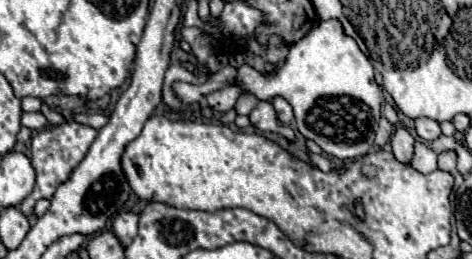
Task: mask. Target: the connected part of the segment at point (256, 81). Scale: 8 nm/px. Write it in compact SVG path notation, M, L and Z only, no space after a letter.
M335 18L321 20L317 26L313 26L313 30L309 30L309 34L305 34L301 40L293 42L293 46L289 46L289 54L287 54L283 66L279 66L279 70L273 78L263 78L255 68L251 68L249 64L243 64L237 74L237 84L241 84L241 88L245 92L255 94L259 100L273 100L275 96L285 98L293 106L297 130L305 138L319 144L323 152L327 152L339 160L361 158L373 148L383 92L373 78L371 62L359 50L357 42L343 32L341 22L337 22Z

